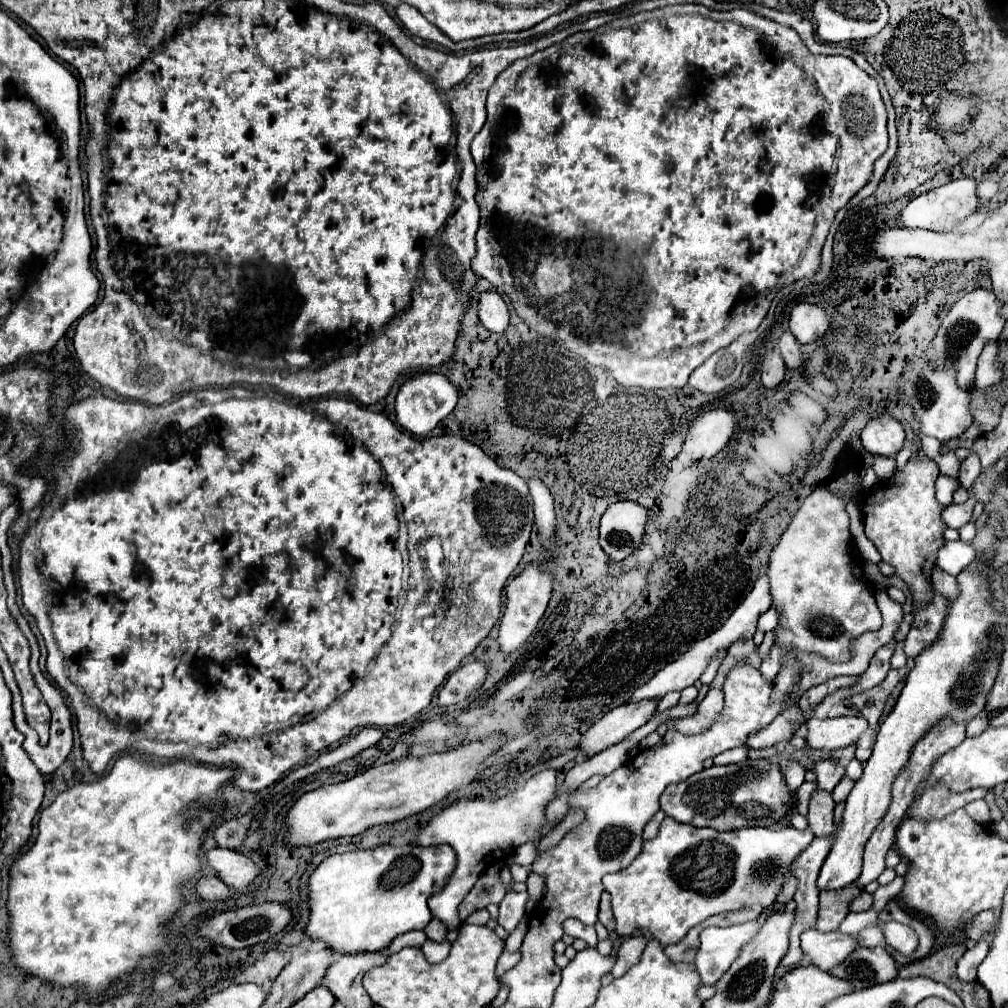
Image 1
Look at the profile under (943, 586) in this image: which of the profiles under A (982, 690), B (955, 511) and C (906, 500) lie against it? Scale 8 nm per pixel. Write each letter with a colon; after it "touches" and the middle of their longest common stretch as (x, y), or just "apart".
A: touches (958, 588)
B: apart
C: touches (930, 574)

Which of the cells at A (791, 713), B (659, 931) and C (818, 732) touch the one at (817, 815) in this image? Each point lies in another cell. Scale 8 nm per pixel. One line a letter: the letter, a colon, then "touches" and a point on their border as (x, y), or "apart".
A: apart
B: touches (812, 830)
C: apart

